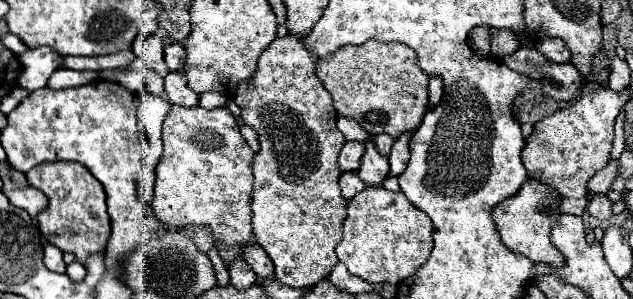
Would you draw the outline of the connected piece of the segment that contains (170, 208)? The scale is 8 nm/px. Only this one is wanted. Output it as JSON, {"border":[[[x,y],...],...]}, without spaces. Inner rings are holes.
{"border":[[[172,104],[168,116],[162,124],[164,152],[156,166],[156,186],[152,210],[158,220],[170,228],[180,228],[184,224],[202,224],[214,232],[216,244],[244,244],[254,242],[250,228],[250,196],[252,196],[252,158],[254,152],[244,144],[238,132],[236,118],[228,108],[204,110],[200,106],[182,108]]]}

